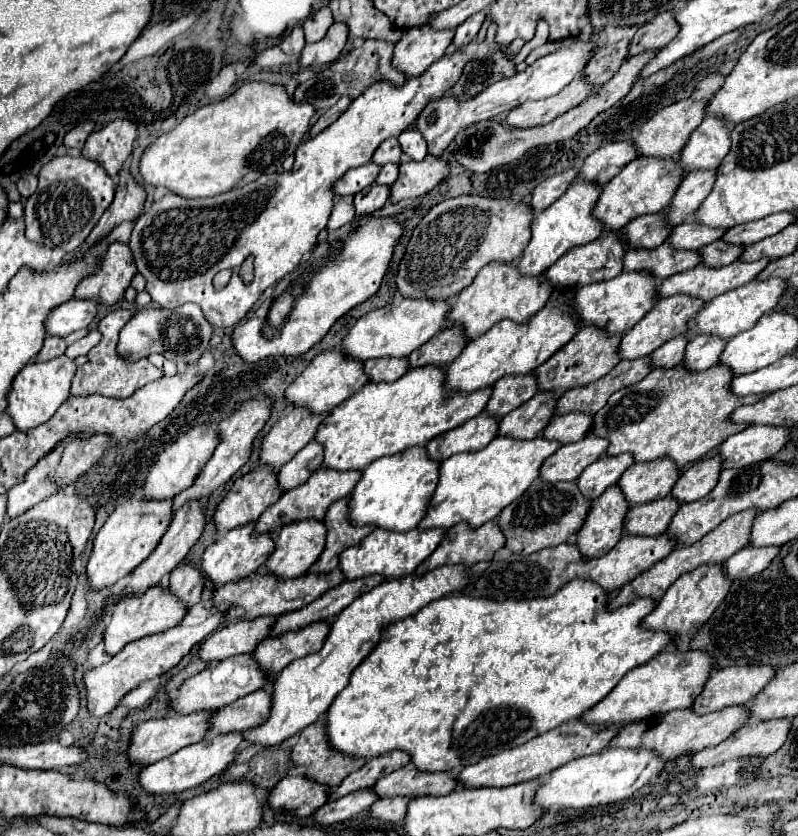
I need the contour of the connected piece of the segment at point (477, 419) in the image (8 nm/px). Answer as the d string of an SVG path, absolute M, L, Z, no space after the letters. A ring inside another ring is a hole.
M481 412L469 418L467 422L463 422L461 426L449 430L447 434L433 438L427 444L427 450L429 450L429 456L437 460L445 460L459 452L481 450L497 436L497 430L499 430L499 418L487 412Z

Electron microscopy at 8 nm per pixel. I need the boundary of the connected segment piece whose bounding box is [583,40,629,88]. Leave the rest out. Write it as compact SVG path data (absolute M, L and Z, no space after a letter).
M621 40L609 46L603 46L597 50L597 54L589 60L589 66L585 66L583 74L585 80L591 86L603 86L625 62L625 54L629 50L629 40Z

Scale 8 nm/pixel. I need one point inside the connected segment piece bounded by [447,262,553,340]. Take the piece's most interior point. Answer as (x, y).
(500, 291)

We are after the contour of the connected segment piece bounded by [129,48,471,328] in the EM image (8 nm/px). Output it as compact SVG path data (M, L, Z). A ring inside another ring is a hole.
M461 48L433 62L423 74L407 78L403 86L395 86L389 80L381 80L369 86L359 98L353 100L353 104L339 116L339 120L335 120L331 126L321 130L317 136L305 140L297 148L295 164L289 172L263 174L247 186L229 190L227 194L217 194L213 198L183 198L175 192L167 192L161 200L153 202L151 208L137 220L129 240L129 248L137 262L139 274L145 276L147 292L151 294L153 302L169 310L183 306L185 302L195 302L201 306L203 316L213 328L231 328L239 324L247 316L247 312L253 310L261 294L267 288L275 286L283 276L293 272L299 266L301 258L315 248L317 236L327 228L327 220L333 210L333 184L347 170L369 162L383 140L405 132L429 102L443 98L447 90L459 80L461 70L469 60L471 58L467 56L465 48ZM249 256L253 256L255 264L255 278L251 284L243 284L241 278L235 274L227 288L213 288L211 282L219 270L239 268Z

